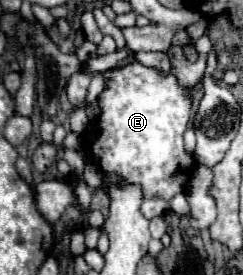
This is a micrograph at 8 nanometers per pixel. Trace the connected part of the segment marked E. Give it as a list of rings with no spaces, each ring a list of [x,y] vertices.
[[[138,59],[124,67],[108,69],[102,73],[102,77],[104,89],[98,95],[100,115],[96,123],[92,123],[94,129],[86,129],[86,135],[90,137],[90,141],[94,141],[96,147],[96,153],[92,153],[94,163],[104,175],[116,175],[122,185],[140,185],[144,199],[160,197],[164,201],[170,201],[174,195],[184,193],[184,185],[188,185],[190,173],[194,173],[196,165],[192,153],[186,151],[184,145],[184,131],[192,113],[192,89],[184,89],[172,71],[160,73],[158,69],[142,65]]]

